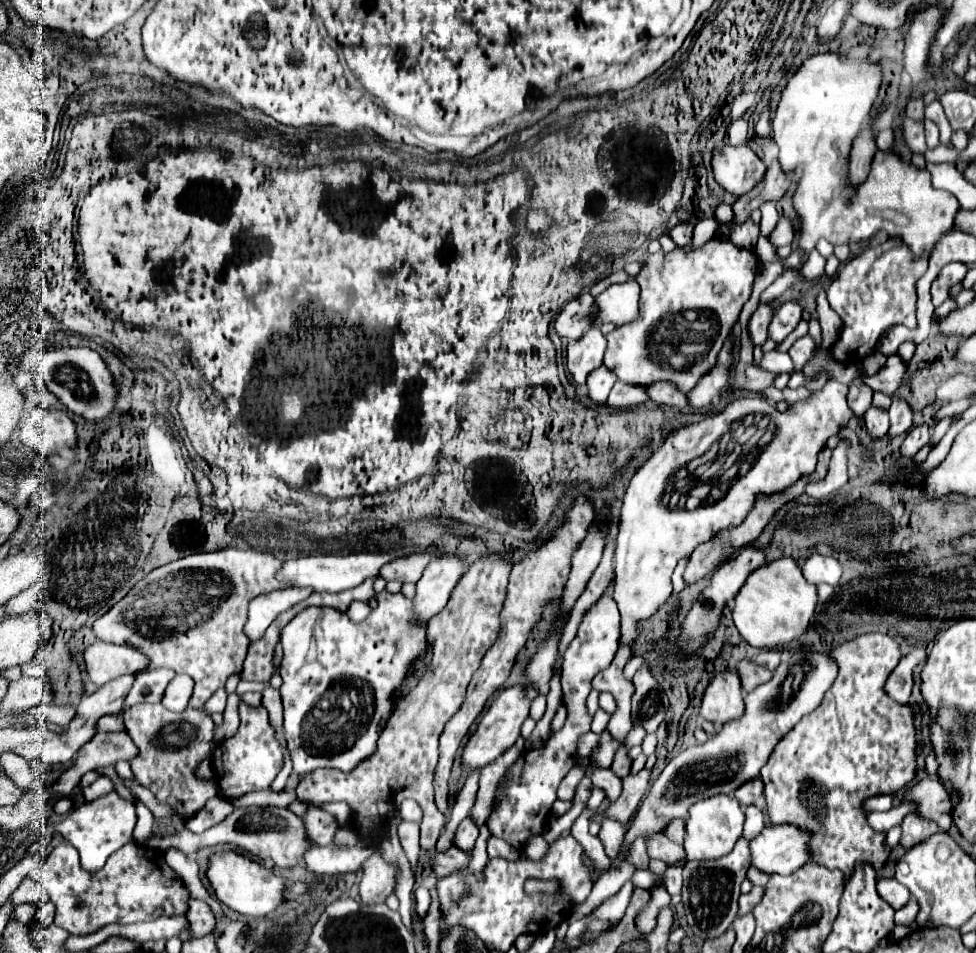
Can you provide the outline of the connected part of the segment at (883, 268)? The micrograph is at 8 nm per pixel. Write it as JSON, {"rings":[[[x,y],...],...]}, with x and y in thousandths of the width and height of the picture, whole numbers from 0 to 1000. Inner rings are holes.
{"rings":[[[910,251],[904,257],[887,261],[867,276],[848,299],[850,322],[861,331],[863,345],[852,362],[852,373],[861,381],[883,379],[898,368],[900,356],[914,341],[939,343],[939,295],[949,286],[951,272],[934,272],[922,251]]]}

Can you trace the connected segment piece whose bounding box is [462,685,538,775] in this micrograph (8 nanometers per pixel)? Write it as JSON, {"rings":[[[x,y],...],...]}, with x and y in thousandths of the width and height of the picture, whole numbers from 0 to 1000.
{"rings":[[[527,719],[527,721],[518,721],[512,723],[508,736],[502,740],[502,744],[494,750],[488,767],[482,771],[475,790],[473,790],[473,811],[480,809],[480,813],[490,807],[500,803],[504,796],[508,796],[510,792],[514,792],[514,788],[518,788],[525,780],[529,780],[529,775],[533,773],[533,763],[535,759],[541,754],[541,746],[545,736],[551,731],[551,725],[543,719]]]}

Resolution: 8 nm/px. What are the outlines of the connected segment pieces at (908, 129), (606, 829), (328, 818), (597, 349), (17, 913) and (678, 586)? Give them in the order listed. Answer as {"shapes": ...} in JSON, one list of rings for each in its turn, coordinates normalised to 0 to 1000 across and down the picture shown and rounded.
{"shapes":[[[[926,125],[926,137],[924,137],[926,148],[930,150],[934,161],[949,161],[949,148],[947,148],[947,127],[936,127],[936,125]]],[[[623,859],[617,864],[617,870],[615,870],[613,878],[615,878],[615,882],[621,891],[621,897],[625,901],[629,901],[631,893],[635,893],[635,880],[639,880],[639,868],[641,866],[635,866],[635,864],[623,861]]],[[[320,847],[311,853],[309,857],[311,861],[311,870],[314,870],[314,876],[316,876],[316,882],[324,889],[332,889],[332,887],[338,887],[340,885],[340,878],[342,878],[342,872],[344,872],[344,864],[342,864],[342,857],[326,847]]],[[[613,343],[600,347],[592,358],[582,360],[582,391],[590,404],[598,404],[605,389],[617,383],[621,368],[621,354]]],[[[18,950],[18,952],[14,952],[12,964],[18,966],[18,969],[23,969],[23,971],[29,971],[35,964],[35,956],[37,956],[35,950]]],[[[705,584],[698,587],[694,592],[693,598],[689,602],[688,608],[690,615],[690,621],[689,621],[689,625],[691,625],[690,629],[702,617],[700,601],[703,597],[705,588],[706,588]]]]}

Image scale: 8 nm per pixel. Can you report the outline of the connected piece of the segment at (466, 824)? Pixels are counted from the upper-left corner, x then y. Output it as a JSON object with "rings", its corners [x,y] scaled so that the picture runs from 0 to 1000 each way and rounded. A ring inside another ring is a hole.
{"rings":[[[473,859],[469,870],[467,870],[467,878],[465,878],[465,887],[473,893],[484,893],[486,885],[490,878],[490,868],[484,864],[484,859]]]}

